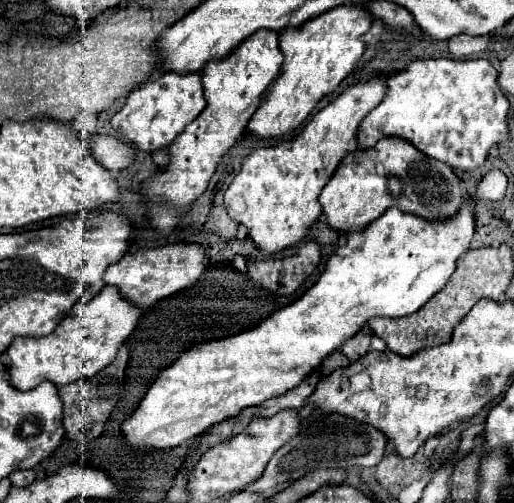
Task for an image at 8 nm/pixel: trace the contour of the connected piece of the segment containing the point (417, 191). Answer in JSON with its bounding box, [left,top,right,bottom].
[319,136,465,232]

